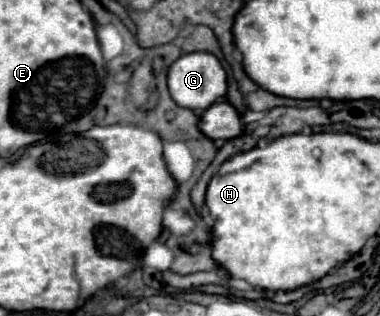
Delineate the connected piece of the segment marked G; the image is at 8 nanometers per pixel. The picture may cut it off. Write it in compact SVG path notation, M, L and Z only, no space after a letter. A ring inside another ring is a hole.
M186 53L168 67L168 91L176 105L204 111L226 95L226 73L212 53Z

